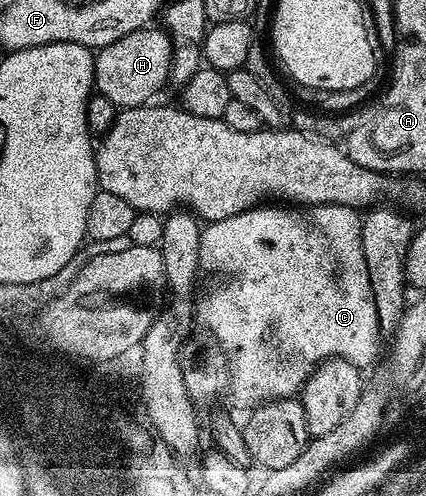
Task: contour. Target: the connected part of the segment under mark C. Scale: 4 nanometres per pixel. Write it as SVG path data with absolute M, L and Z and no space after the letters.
M324 204L323 206L313 207L309 211L310 218L306 214L297 214L297 209L286 208L290 210L262 210L263 208L251 208L240 212L236 216L228 216L219 222L212 222L202 226L202 235L200 236L200 250L198 256L199 267L203 271L206 270L219 270L222 274L227 274L230 279L227 282L219 284L215 290L210 290L206 294L206 299L201 303L200 301L196 306L196 318L199 323L203 322L206 325L204 328L205 333L213 337L219 342L219 346L226 346L226 358L230 358L230 378L234 378L234 386L230 386L230 390L234 390L234 394L238 394L238 402L253 402L255 406L259 405L260 400L277 400L280 398L293 398L301 391L302 385L306 383L306 376L318 365L319 362L324 361L326 358L343 358L348 360L356 367L365 368L374 362L374 357L378 354L378 334L380 335L380 327L378 325L378 317L376 316L376 304L374 297L370 294L370 277L368 276L368 264L364 264L364 248L362 247L362 214L359 213L355 207L345 206L344 204Z

